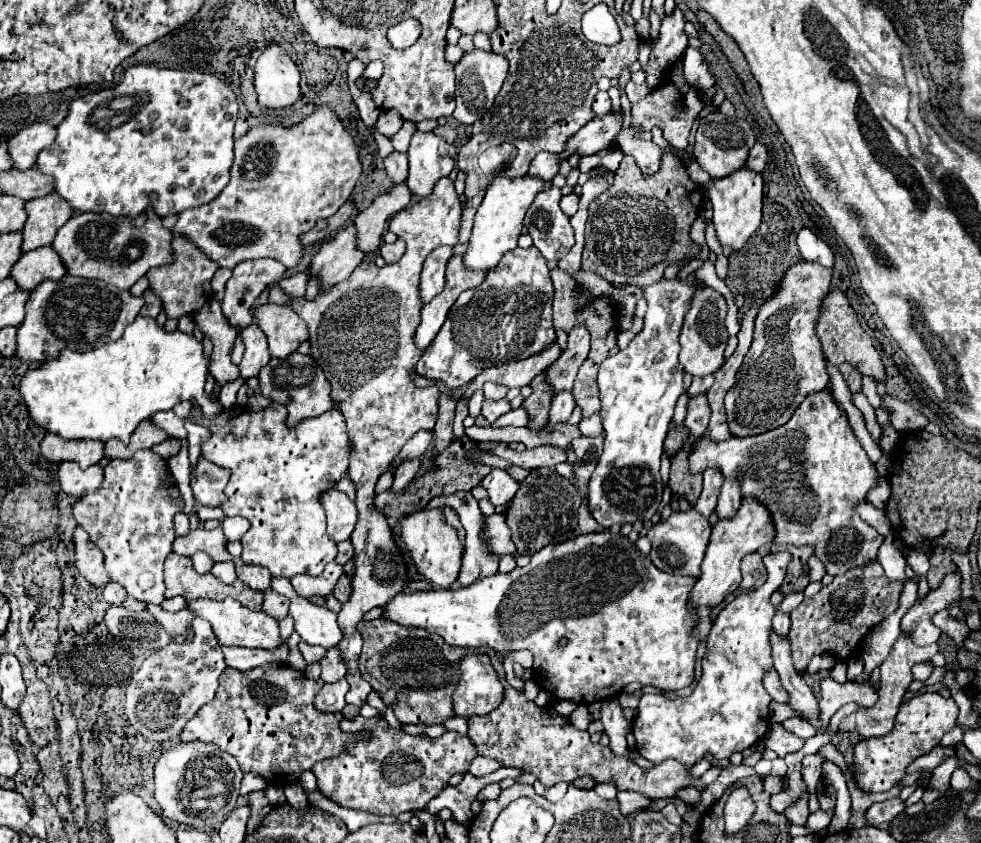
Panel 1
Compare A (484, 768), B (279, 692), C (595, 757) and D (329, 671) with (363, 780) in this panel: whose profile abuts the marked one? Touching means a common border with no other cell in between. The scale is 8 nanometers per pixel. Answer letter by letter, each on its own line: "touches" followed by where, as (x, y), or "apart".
A: touches (471, 763)
B: touches (329, 757)
C: touches (473, 744)
D: apart

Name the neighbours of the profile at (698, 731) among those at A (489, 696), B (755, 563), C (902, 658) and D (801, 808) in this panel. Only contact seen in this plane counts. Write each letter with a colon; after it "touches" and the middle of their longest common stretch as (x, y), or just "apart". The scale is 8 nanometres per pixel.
A: apart
B: touches (760, 584)
C: apart
D: apart

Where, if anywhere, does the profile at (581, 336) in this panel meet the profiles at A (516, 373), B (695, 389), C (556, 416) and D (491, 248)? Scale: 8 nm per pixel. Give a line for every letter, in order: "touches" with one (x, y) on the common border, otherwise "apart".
A: touches (554, 362)
B: apart
C: touches (562, 390)
D: apart

